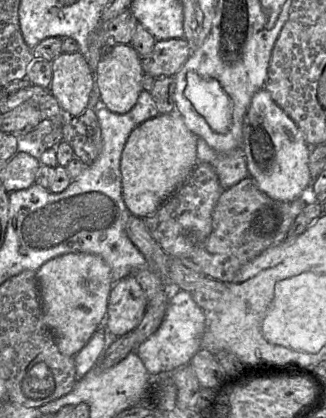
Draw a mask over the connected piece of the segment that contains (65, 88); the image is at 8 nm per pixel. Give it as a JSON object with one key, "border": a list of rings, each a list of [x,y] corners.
{"border":[[[79,51],[61,53],[51,64],[51,94],[66,117],[80,115],[89,107],[93,90],[93,76],[89,64]]]}

